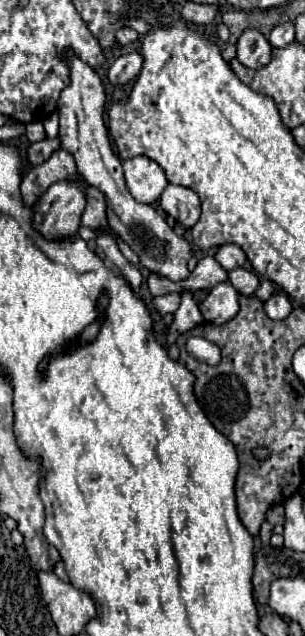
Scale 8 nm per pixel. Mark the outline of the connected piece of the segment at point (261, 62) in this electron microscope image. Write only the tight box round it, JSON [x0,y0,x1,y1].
[237,28,273,70]

